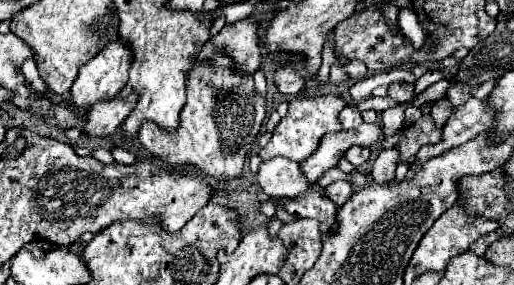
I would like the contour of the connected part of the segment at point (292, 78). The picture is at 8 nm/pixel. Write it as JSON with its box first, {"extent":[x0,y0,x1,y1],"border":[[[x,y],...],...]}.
{"extent":[274,64,306,96],"border":[[[284,64],[284,66],[280,66],[280,68],[276,70],[276,74],[274,74],[274,84],[276,84],[276,88],[278,88],[282,94],[294,96],[294,94],[298,94],[298,92],[304,90],[306,78],[304,78],[300,72],[296,72],[294,66]]]}

